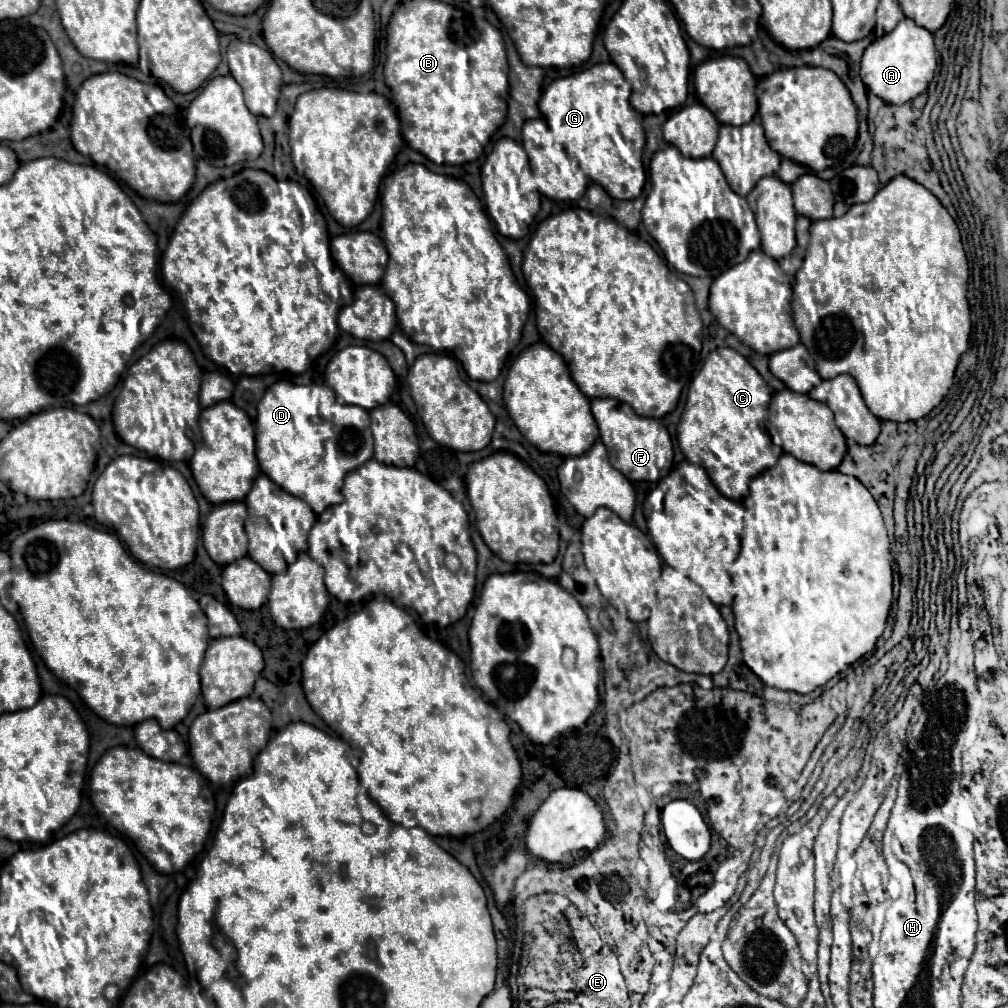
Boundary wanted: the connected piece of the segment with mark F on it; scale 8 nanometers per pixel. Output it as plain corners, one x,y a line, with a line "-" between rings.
613,398
591,400
591,412
597,420
601,440
607,446
609,460
631,482
659,482
673,466
673,444
667,428
655,418
643,418
629,408
629,404

